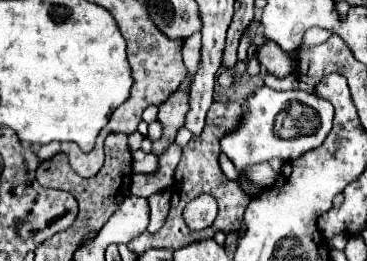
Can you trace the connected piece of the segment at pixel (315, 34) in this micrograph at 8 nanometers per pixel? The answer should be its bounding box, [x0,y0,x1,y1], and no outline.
[301,28,331,48]

